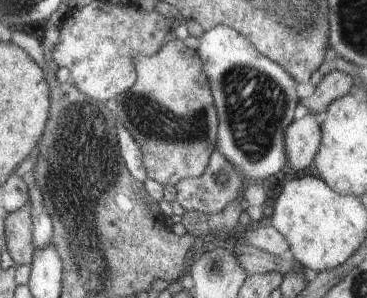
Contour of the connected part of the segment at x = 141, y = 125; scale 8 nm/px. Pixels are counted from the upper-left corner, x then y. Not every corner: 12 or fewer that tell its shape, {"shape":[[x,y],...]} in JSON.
{"shape":[[137,53],[117,96],[149,179],[200,177],[217,112],[200,54]]}

